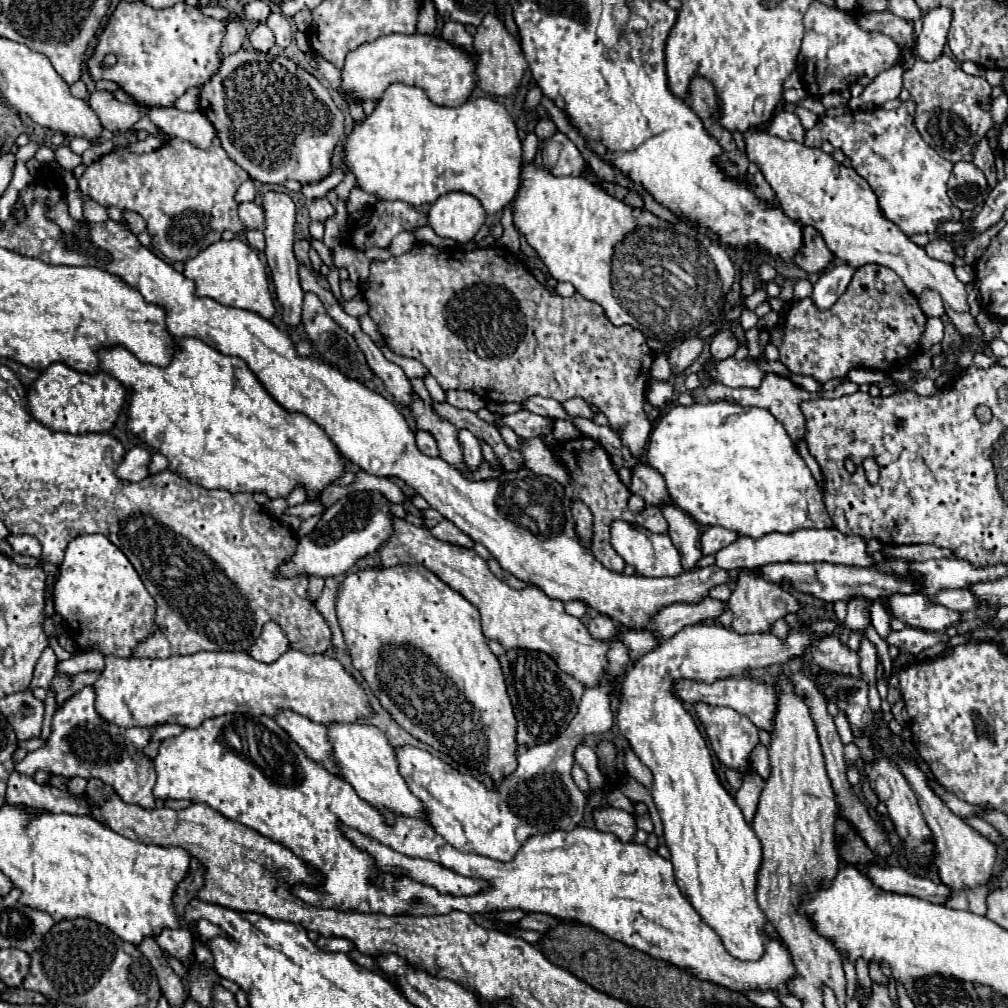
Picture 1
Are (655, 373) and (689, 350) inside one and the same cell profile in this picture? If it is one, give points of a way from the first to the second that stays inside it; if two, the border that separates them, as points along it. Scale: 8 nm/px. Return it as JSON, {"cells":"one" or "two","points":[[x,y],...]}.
{"cells":"two","points":[[667,356],[668,363],[670,363],[670,367],[672,373],[674,374],[674,377]]}

